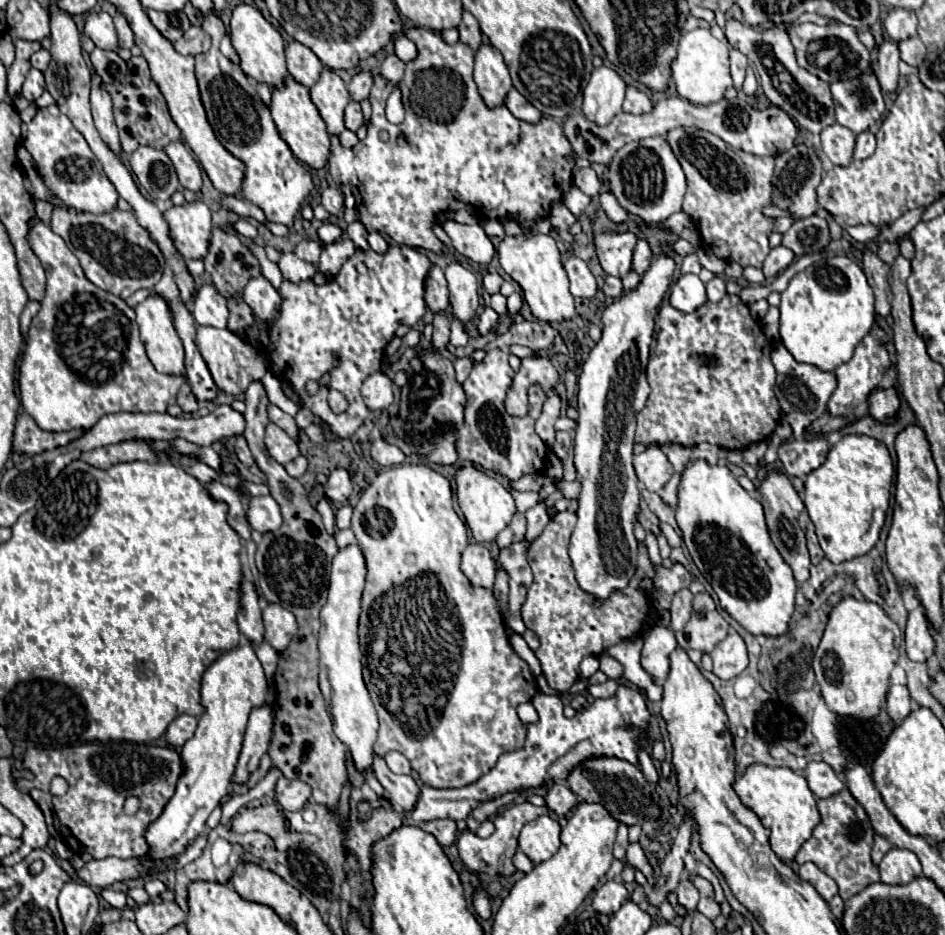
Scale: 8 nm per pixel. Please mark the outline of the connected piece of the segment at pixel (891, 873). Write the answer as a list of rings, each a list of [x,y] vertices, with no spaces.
[[[890,849],[880,861],[880,879],[888,885],[910,883],[912,879],[922,875],[922,865],[918,857],[908,849]]]

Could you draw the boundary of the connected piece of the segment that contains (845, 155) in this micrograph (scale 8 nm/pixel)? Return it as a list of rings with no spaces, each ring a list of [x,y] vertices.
[[[834,123],[828,129],[820,133],[822,141],[822,153],[834,163],[834,165],[848,165],[852,161],[854,151],[854,139],[856,135],[850,129],[844,129],[842,125]]]

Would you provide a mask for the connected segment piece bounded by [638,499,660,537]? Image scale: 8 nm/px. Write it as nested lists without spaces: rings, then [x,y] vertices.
[[[643,499],[640,500],[640,507],[642,509],[640,515],[638,516],[640,524],[642,524],[645,531],[652,532],[656,537],[658,537],[660,533],[659,519],[648,509]]]

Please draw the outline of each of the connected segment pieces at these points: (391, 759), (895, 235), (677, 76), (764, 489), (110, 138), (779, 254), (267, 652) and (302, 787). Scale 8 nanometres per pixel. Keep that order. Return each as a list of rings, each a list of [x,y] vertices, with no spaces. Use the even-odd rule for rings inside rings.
[[[392,751],[392,753],[386,753],[386,755],[384,755],[384,759],[386,759],[386,763],[388,763],[390,771],[394,771],[394,773],[404,773],[404,775],[410,775],[410,773],[412,773],[410,761],[408,761],[402,753]]]
[[[920,207],[920,209],[912,209],[912,211],[904,213],[902,217],[892,222],[888,229],[884,229],[884,231],[880,233],[878,241],[886,241],[886,239],[888,239],[888,241],[898,243],[900,253],[902,253],[906,259],[912,259],[914,253],[916,253],[916,249],[914,249],[914,243],[912,243],[912,241],[908,241],[908,239],[904,238],[904,234],[908,233],[908,231],[912,231],[912,229],[918,225],[920,215],[922,215],[924,211],[926,211],[926,209]]]
[[[694,29],[680,37],[676,59],[672,61],[672,79],[676,83],[678,95],[694,105],[708,105],[722,99],[724,91],[732,85],[728,45],[712,37],[710,29]]]
[[[768,473],[768,477],[762,481],[760,489],[756,491],[756,499],[760,501],[760,505],[764,507],[764,515],[766,515],[766,523],[768,523],[768,531],[770,531],[770,539],[776,545],[778,553],[784,557],[784,561],[790,565],[790,569],[794,571],[794,579],[796,583],[804,583],[810,577],[810,555],[806,549],[806,537],[804,531],[798,525],[798,515],[804,509],[802,499],[798,497],[798,493],[792,487],[792,481],[784,475],[784,473]]]
[[[92,77],[92,93],[90,93],[90,103],[92,103],[92,117],[94,125],[102,137],[102,141],[112,149],[112,153],[122,153],[120,141],[118,141],[118,129],[112,117],[112,99],[110,95],[100,87],[100,77]]]
[[[776,247],[768,253],[768,257],[764,259],[764,265],[762,265],[762,271],[766,275],[766,279],[772,279],[776,277],[778,273],[782,273],[790,263],[794,261],[794,253],[786,247]]]
[[[262,641],[258,647],[256,647],[256,655],[264,667],[264,673],[266,673],[266,679],[268,679],[268,685],[272,687],[272,679],[274,679],[274,673],[276,673],[276,661],[278,661],[278,653],[266,643]]]
[[[280,777],[276,783],[276,803],[280,803],[286,811],[300,811],[306,801],[310,799],[310,785],[306,785],[300,779],[286,779]]]

